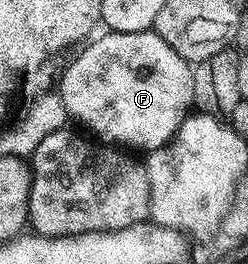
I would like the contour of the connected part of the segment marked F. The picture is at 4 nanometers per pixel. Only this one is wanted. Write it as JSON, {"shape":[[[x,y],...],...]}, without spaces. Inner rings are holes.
{"shape":[[[106,30],[103,33],[99,40],[91,39],[81,49],[83,52],[63,70],[62,81],[56,89],[57,95],[62,105],[66,107],[67,117],[74,119],[75,116],[87,128],[85,129],[87,133],[95,132],[90,134],[97,137],[101,143],[117,146],[122,150],[133,150],[135,153],[155,152],[174,137],[176,130],[195,103],[194,74],[191,65],[184,58],[180,58],[180,54],[176,54],[153,30],[149,32]]]}

